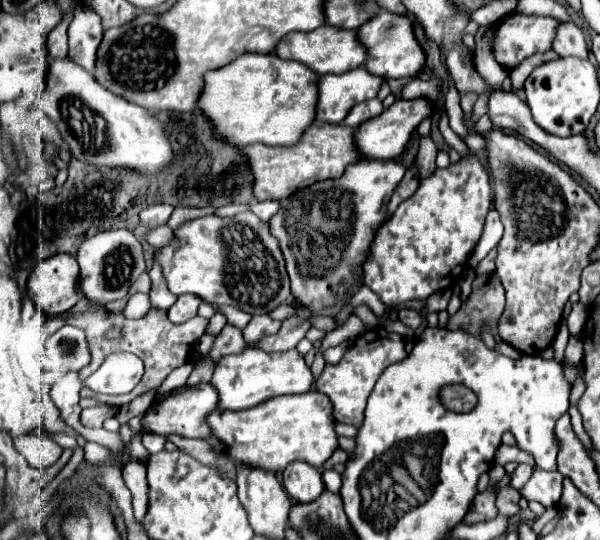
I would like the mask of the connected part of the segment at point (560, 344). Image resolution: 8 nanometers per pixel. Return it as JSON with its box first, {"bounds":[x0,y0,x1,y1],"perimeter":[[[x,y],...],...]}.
{"bounds":[552,320,570,362],"perimeter":[[[562,320],[562,322],[560,322],[560,328],[558,328],[558,334],[556,334],[554,342],[552,342],[552,348],[554,348],[554,360],[556,360],[556,362],[562,362],[562,358],[564,358],[564,348],[568,346],[568,338],[570,338],[570,334],[568,334],[566,322]]]}

